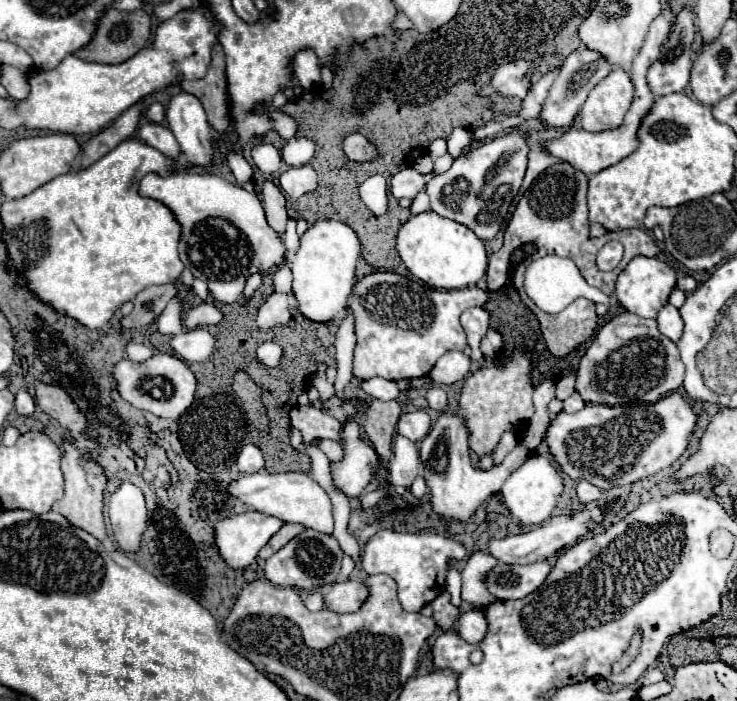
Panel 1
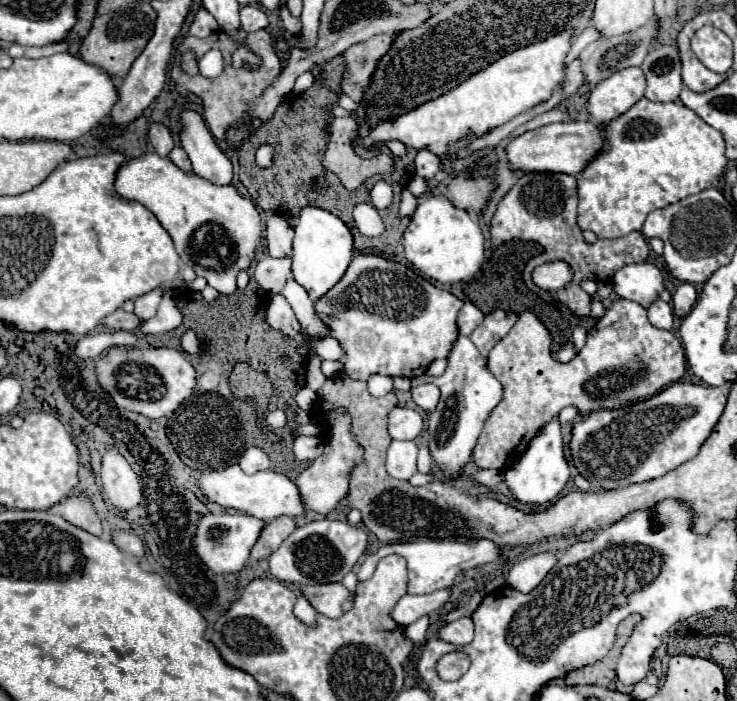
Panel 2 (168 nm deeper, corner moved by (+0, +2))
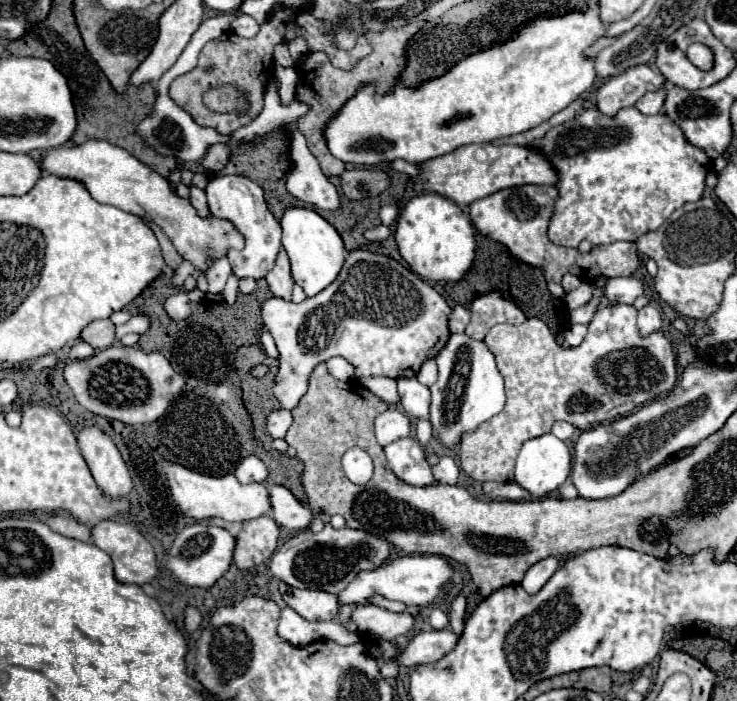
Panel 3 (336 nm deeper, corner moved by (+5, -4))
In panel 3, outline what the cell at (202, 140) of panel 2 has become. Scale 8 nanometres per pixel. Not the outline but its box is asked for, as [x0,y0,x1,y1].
[204,175,282,279]

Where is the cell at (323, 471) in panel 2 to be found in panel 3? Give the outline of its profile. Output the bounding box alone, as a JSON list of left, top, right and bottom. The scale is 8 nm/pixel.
[268,485,314,531]

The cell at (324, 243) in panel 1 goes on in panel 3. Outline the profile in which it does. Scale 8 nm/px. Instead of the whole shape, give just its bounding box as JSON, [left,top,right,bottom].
[280,207,346,297]

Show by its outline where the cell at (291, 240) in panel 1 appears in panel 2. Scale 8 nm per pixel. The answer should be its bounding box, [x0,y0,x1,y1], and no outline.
[253,259,291,293]

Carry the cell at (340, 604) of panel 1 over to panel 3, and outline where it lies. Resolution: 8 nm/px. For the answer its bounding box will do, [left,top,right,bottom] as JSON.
[280,583,338,621]

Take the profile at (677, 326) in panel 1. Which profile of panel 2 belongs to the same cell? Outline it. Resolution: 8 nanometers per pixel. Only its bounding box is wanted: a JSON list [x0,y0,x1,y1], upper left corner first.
[647,299,675,329]

